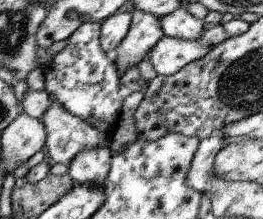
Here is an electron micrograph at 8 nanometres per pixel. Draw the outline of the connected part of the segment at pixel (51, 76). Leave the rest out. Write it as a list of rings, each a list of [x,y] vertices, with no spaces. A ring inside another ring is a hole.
[[[85,22],[65,40],[65,46],[50,59],[44,68],[45,91],[54,97],[70,114],[88,123],[90,118],[114,125],[120,112],[123,97],[120,77],[111,56],[102,52],[99,45],[99,23]]]

